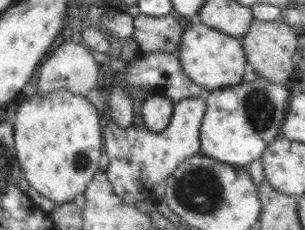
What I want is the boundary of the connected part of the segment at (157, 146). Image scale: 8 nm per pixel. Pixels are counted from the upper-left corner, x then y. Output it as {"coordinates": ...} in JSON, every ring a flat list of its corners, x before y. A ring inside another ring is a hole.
{"coordinates":[[185,98,177,103,173,103,173,113,171,114,171,119,169,125,163,130,162,133,154,133,151,130,147,129,147,126,144,124,142,126,136,125,136,123,132,123,129,127,121,127,118,126,114,121,106,121,104,123,104,127,102,127,102,138,104,144,104,150,106,150,106,154,108,155,109,162,105,171,105,175,107,179,110,181,111,187,113,191,118,195,118,198,121,198,124,202,129,202,134,205,137,199,142,196,150,201,154,201,154,205,157,205,157,202,162,201,164,198,167,179,171,176,171,174,178,168,178,165,182,164,182,161,186,161,189,158,192,158,196,154,200,154,200,127,201,122,205,113,205,99,204,98]]}

